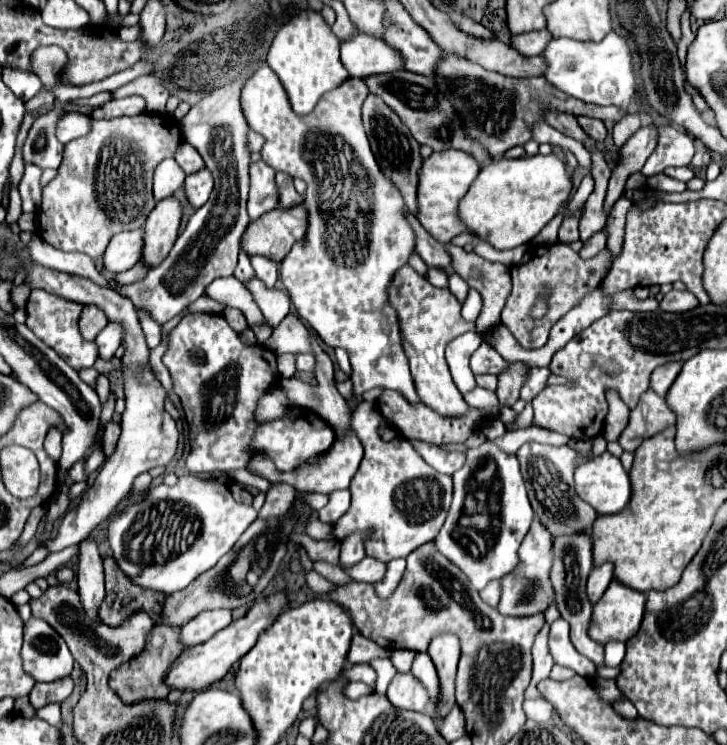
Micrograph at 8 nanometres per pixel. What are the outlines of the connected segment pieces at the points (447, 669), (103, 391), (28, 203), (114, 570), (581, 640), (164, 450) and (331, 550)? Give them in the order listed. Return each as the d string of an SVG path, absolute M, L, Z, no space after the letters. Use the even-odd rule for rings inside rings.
M438 635L432 639L428 647L428 655L434 661L438 679L440 679L440 695L436 701L434 723L440 725L444 715L454 707L454 677L456 665L460 657L460 643L456 635Z
M99 375L96 381L95 391L99 395L99 399L103 405L107 401L110 394L110 383L107 377Z
M26 163L22 181L18 185L18 191L22 195L22 211L24 213L32 213L32 211L36 211L40 207L42 199L41 175L42 169L40 167Z
M112 557L104 559L106 569L106 599L100 605L100 619L106 625L120 625L124 619L132 615L132 611L144 609L156 623L160 623L160 607L162 607L162 593L144 591L120 571Z
M552 537L552 587L556 593L556 607L570 623L570 641L578 653L604 665L604 647L588 637L592 605L586 597L586 579L592 571L592 541L590 537Z
M132 367L124 373L124 391L126 391L126 411L122 415L122 435L118 439L116 453L104 461L104 465L98 471L96 481L92 487L82 495L80 503L74 505L64 517L54 537L48 537L40 543L48 553L56 553L68 545L80 543L84 537L88 537L100 523L108 521L112 513L116 513L120 501L130 493L134 479L140 473L150 471L152 467L166 467L178 449L178 429L176 421L170 417L168 411L164 411L164 399L166 391L158 383L158 379L152 373L152 367Z
M308 535L300 537L300 543L306 547L310 559L326 559L334 565L338 565L338 555L340 555L340 543L336 539L324 539L324 541L316 541L310 539Z

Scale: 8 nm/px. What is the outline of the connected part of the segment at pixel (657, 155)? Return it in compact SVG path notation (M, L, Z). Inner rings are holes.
M656 125L660 129L658 145L648 157L642 175L652 177L662 173L666 167L686 167L694 157L694 139L672 125Z

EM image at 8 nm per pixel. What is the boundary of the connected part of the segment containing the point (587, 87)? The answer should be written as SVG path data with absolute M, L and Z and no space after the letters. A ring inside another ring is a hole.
M608 33L598 43L552 39L548 43L548 49L544 49L542 57L546 61L546 73L542 73L542 77L556 89L584 103L596 103L596 105L606 103L616 105L618 109L628 109L628 103L636 91L636 75L632 69L632 57L626 37Z

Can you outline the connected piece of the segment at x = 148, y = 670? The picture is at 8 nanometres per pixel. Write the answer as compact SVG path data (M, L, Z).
M154 625L146 637L144 649L136 657L132 657L132 661L120 665L118 669L114 669L110 673L108 685L112 691L118 693L118 697L124 703L136 703L136 701L144 701L144 699L164 699L170 693L170 689L164 685L166 671L168 671L168 665L172 665L172 661L184 651L182 643L178 641L178 633L180 633L180 629L176 629L176 627Z

